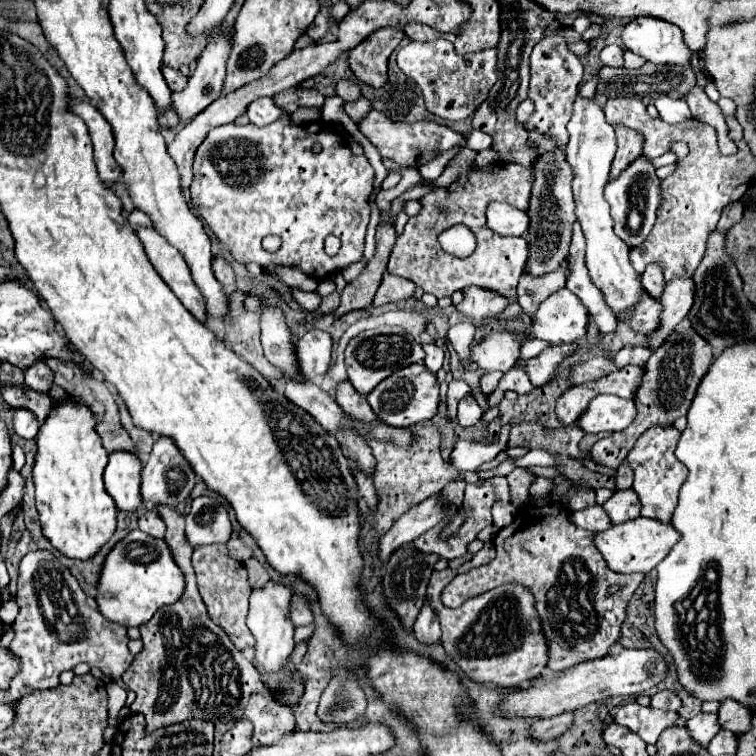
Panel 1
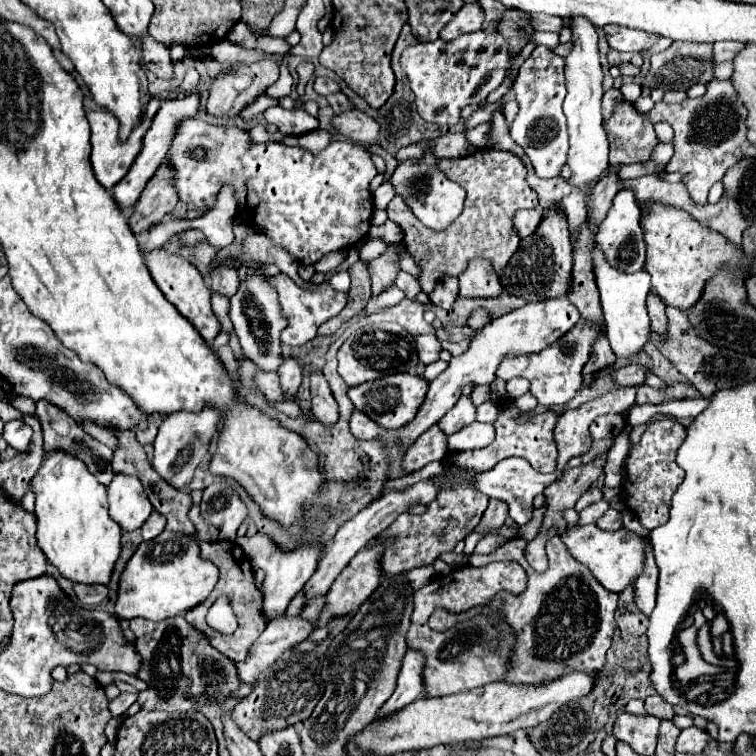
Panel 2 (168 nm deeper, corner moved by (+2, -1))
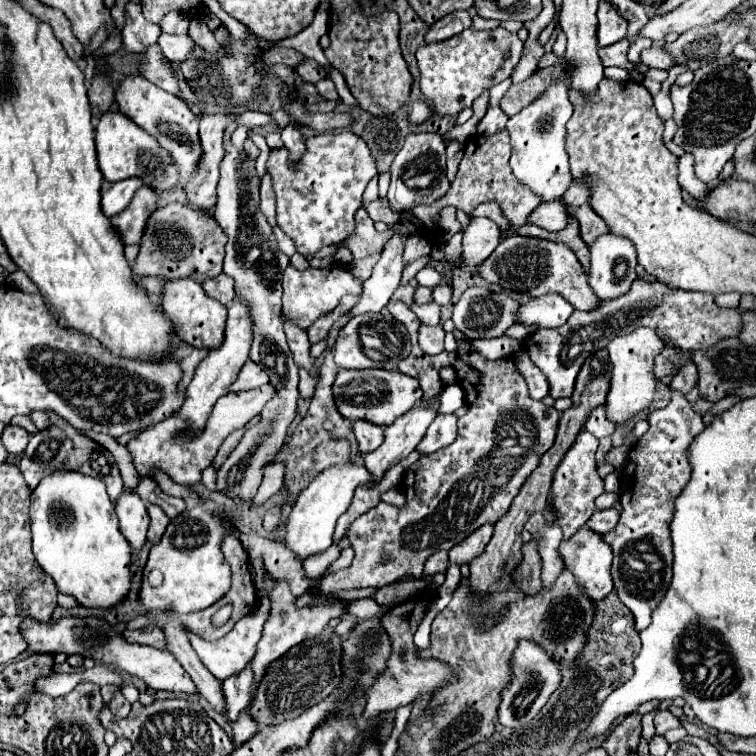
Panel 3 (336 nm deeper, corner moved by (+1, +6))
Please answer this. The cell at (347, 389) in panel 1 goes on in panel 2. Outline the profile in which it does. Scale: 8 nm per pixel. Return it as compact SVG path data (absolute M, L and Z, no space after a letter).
M353 411L353 417L351 417L351 433L357 437L357 439L375 439L379 437L381 429L375 421L371 421L367 415L363 415L361 411Z

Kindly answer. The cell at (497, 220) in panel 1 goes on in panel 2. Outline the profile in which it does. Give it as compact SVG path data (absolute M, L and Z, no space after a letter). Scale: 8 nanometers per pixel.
M523 209L523 211L517 211L517 215L513 217L513 223L515 223L515 229L519 231L521 237L529 237L535 233L535 229L539 227L543 219L543 213L537 211L537 209Z

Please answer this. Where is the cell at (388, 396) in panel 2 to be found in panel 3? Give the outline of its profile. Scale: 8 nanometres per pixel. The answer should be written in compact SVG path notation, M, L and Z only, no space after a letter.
M340 370L334 384L334 398L340 414L348 420L368 420L378 426L388 426L408 412L420 398L422 388L416 378L388 370Z

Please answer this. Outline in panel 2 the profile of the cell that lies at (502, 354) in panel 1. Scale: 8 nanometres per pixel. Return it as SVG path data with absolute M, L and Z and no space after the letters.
M569 299L537 301L537 303L529 303L521 309L515 309L507 315L497 317L479 335L475 335L471 347L463 355L453 357L449 361L447 371L443 371L437 379L433 379L429 383L429 391L427 391L425 401L419 407L415 419L409 425L405 425L399 433L399 447L411 447L415 443L415 439L419 435L423 435L423 431L431 429L431 425L435 425L459 401L459 393L467 383L473 381L475 385L491 385L491 381L495 379L495 371L503 357L543 351L547 345L553 345L559 337L563 337L579 319L581 319L581 315Z

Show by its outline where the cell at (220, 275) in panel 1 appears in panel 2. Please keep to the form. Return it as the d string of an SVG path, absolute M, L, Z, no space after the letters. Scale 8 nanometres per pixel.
M219 267L217 271L211 273L211 291L225 297L233 297L237 293L237 287L239 287L239 279L235 269Z

